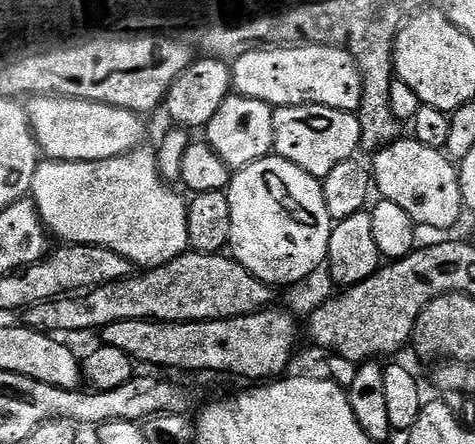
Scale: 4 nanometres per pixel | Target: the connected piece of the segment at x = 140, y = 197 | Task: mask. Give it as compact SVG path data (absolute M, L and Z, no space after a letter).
M140 147L104 161L40 160L30 196L44 226L54 236L56 233L60 242L109 247L117 255L125 255L132 266L148 270L177 259L189 249L188 202L171 189L159 174L154 152Z

